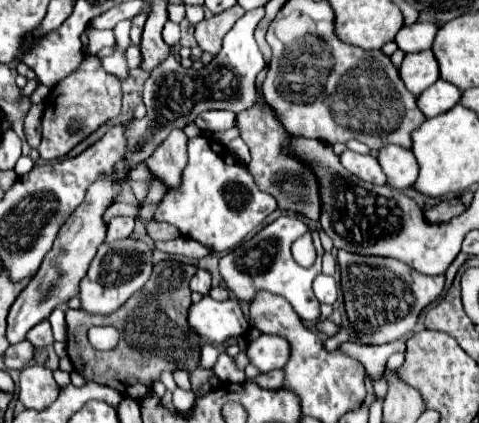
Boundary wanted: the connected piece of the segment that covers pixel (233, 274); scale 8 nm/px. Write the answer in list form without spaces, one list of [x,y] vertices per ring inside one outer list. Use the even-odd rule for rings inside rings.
[[[284,214],[278,217],[276,221],[272,221],[270,225],[266,225],[262,231],[258,231],[250,241],[242,243],[240,247],[236,247],[228,255],[224,255],[220,259],[220,275],[226,281],[228,289],[234,291],[234,295],[240,301],[252,301],[254,293],[258,289],[278,293],[290,301],[290,305],[294,307],[294,311],[298,313],[298,317],[302,321],[318,321],[320,319],[320,303],[312,291],[312,281],[320,273],[320,265],[322,265],[324,249],[320,245],[320,237],[312,235],[314,247],[318,253],[312,267],[300,267],[290,253],[292,243],[298,237],[302,237],[306,231],[308,231],[308,227],[299,216]],[[270,283],[276,283],[276,285],[270,285]]]

